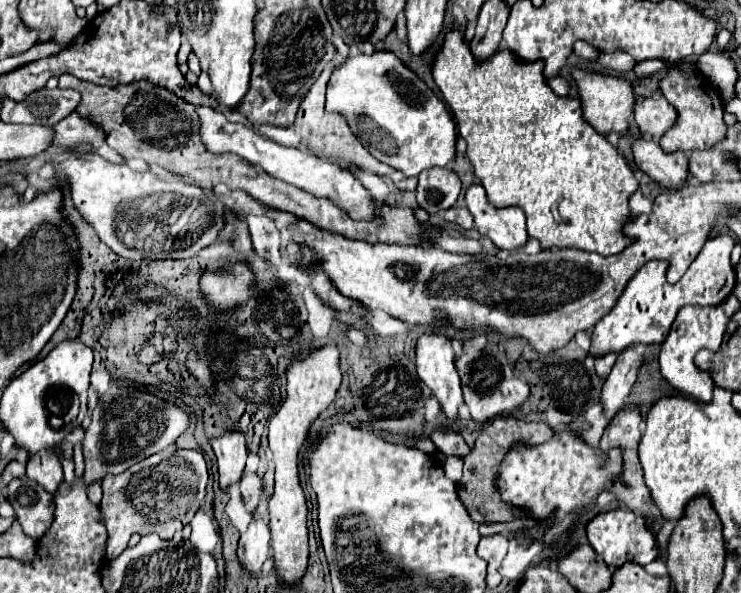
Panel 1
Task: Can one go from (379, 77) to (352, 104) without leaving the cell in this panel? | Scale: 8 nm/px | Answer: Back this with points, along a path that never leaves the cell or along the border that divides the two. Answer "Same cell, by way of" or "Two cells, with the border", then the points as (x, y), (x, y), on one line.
Same cell, by way of (363, 87)

